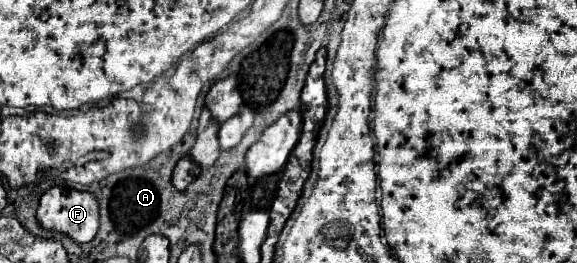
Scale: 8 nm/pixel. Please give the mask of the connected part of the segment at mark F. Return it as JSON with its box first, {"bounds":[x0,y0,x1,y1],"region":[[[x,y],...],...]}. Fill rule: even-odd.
{"bounds":[38,187,98,243],"region":[[[52,187],[40,197],[38,205],[38,223],[42,229],[58,231],[68,235],[74,243],[90,243],[98,233],[98,203],[90,193],[82,193],[68,187]]]}

